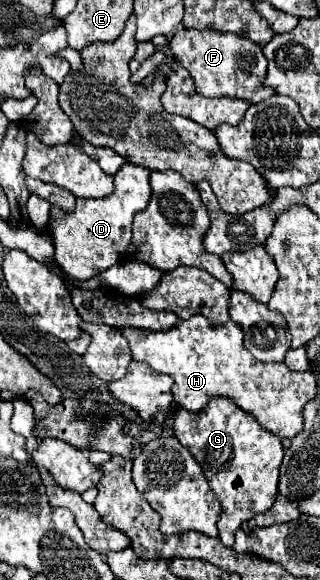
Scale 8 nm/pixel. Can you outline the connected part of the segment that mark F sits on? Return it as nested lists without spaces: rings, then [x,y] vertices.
[[[178,29],[170,39],[174,59],[190,73],[194,87],[204,97],[232,97],[256,105],[274,95],[274,89],[264,85],[266,57],[258,43],[252,43],[234,33]]]

